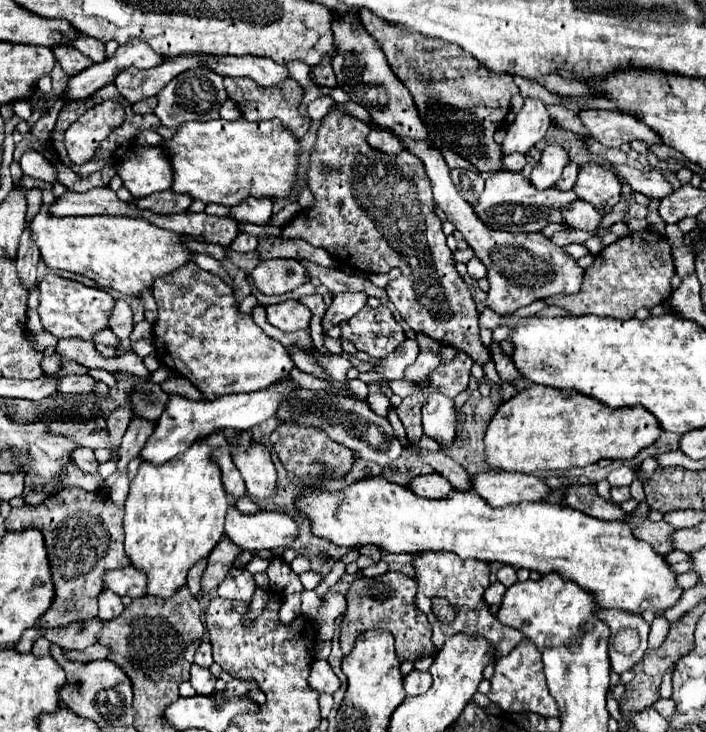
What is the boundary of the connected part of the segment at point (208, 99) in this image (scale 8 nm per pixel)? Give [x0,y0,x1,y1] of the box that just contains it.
[155,67,227,127]

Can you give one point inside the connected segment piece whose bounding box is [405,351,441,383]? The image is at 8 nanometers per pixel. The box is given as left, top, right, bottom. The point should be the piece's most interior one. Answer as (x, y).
(427, 361)

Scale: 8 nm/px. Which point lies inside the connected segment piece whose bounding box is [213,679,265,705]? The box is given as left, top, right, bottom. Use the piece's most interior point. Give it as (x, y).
(235, 687)

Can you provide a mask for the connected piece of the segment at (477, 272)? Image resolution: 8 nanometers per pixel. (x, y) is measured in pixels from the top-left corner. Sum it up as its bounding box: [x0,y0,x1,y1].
[467,257,487,279]

